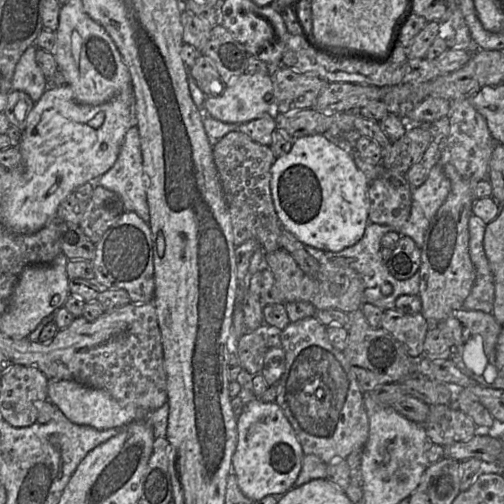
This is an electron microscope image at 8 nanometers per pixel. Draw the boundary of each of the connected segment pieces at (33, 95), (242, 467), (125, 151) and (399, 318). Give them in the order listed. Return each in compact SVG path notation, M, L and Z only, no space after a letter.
M35 44L31 45L20 57L11 80L11 90L23 91L31 100L37 102L47 89L47 79L36 62Z
M241 369L241 371L236 379L236 381L238 382L238 384L241 387L238 395L241 398L244 405L243 405L243 410L242 410L241 414L237 418L237 444L236 444L235 451L231 458L231 471L236 476L237 484L238 484L240 491L247 498L250 498L252 500L260 500L267 495L278 495L278 494L284 495L287 491L289 491L292 488L292 485L295 482L295 480L300 472L301 465L302 465L302 458L303 458L304 453L302 450L302 446L301 446L299 440L297 439L291 424L285 417L280 406L276 402L263 402L255 396L255 394L253 392L253 385L252 385L253 377L254 377L254 375L248 373L244 369Z
M136 126L125 134L118 158L114 165L99 178L91 182L117 193L124 210L135 212L149 224L149 207L143 181L143 158L140 137Z
M397 309L384 310L380 327L401 342L410 356L421 356L428 331L428 322L421 313L406 314Z

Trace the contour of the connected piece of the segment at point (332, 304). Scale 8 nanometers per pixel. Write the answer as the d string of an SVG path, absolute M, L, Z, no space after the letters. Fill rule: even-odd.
M278 249L264 256L264 266L268 267L275 280L278 290L278 303L305 301L311 303L316 310L338 309L347 314L360 309L363 305L365 289L362 277L347 265L337 265L332 262L320 264L318 277L307 276L292 256L283 249Z

